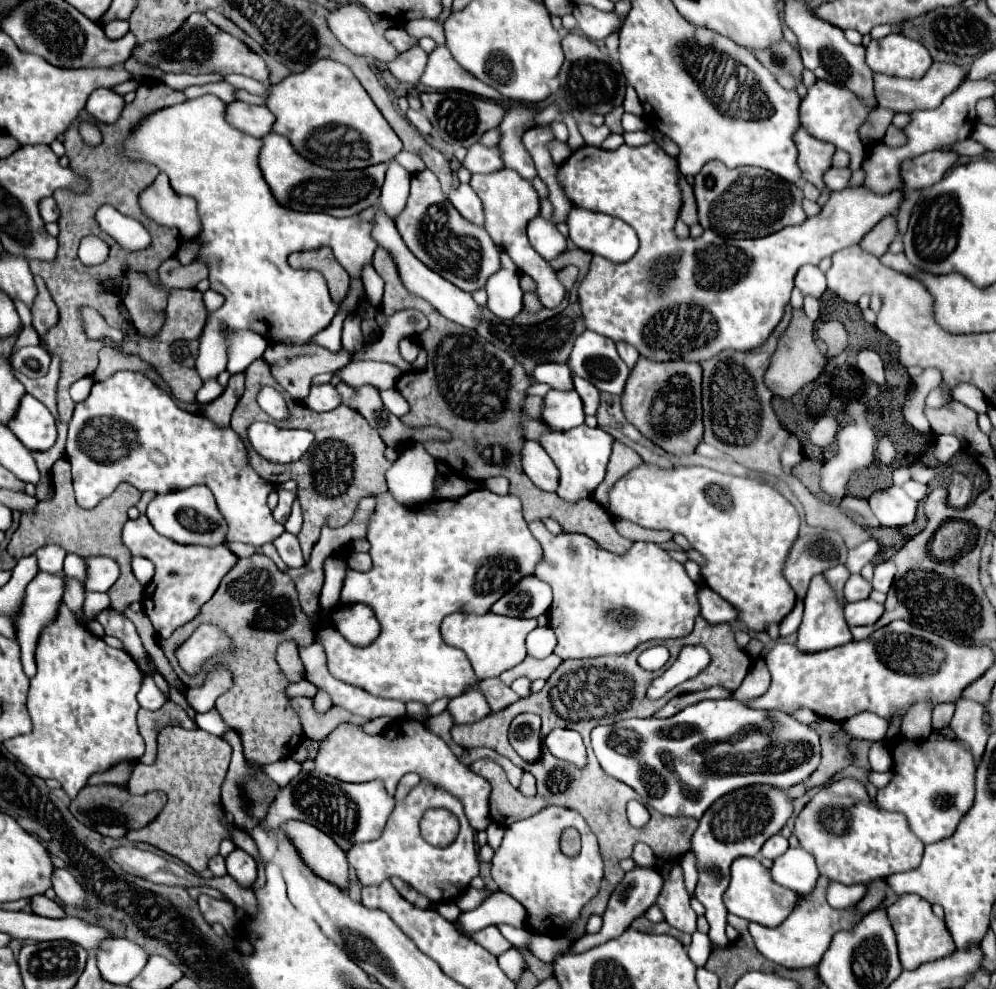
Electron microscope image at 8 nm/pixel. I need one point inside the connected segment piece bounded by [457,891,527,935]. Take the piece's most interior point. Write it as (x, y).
(499, 907)

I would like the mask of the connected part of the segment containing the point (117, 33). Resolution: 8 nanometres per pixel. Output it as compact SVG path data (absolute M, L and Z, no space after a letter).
M109 21L103 25L103 31L109 39L119 39L129 31L129 23L127 21Z

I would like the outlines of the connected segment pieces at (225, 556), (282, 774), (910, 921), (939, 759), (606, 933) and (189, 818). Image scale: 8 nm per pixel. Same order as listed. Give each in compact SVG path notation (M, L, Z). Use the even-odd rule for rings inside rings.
M139 515L137 519L129 519L125 523L123 543L129 547L133 555L147 557L155 565L155 577L151 579L151 585L145 587L143 611L151 619L159 639L169 639L177 627L194 619L201 605L209 601L215 589L219 587L227 569L231 569L231 565L235 565L237 561L237 557L227 549L227 545L211 549L211 547L189 547L175 543L159 535L151 527L145 515Z
M291 758L281 759L268 765L259 765L255 761L247 761L249 767L257 767L266 773L279 787L285 787L289 781L297 776L301 771L301 764Z
M903 895L895 905L889 909L889 917L893 923L893 929L897 933L897 945L899 945L899 959L905 969L917 969L923 963L947 957L951 951L955 951L953 937L939 917L931 911L931 903L923 901L919 895Z
M905 739L887 741L893 757L893 779L877 791L877 805L887 811L899 811L909 819L911 831L925 843L937 843L949 837L961 817L971 809L975 795L975 761L969 749L957 739Z
M635 867L633 871L625 873L623 881L615 887L615 891L613 891L613 895L609 899L607 911L603 913L603 927L601 927L601 931L595 933L595 935L583 935L581 939L577 939L575 941L575 949L571 949L571 953L583 953L583 951L587 951L587 949L591 949L591 947L595 947L599 943L605 943L609 939L619 937L631 925L633 919L641 917L657 901L661 889L663 889L663 879L661 879L661 875L659 875L657 869Z
M165 727L159 733L159 753L157 753L155 763L137 765L127 785L129 785L129 791L135 795L143 795L149 791L165 791L169 801L167 801L165 809L161 811L161 815L151 825L127 833L127 839L149 843L149 845L181 859L183 863L191 865L195 871L205 871L209 859L219 853L219 843L225 837L231 837L223 825L223 811L219 809L219 793L221 793L221 785L227 775L229 761L231 761L231 745L225 739L215 737L203 729L187 731L183 727Z

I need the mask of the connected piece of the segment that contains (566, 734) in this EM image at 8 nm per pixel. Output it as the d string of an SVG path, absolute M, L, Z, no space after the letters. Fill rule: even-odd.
M553 729L545 739L545 747L555 757L563 761L571 761L573 765L585 765L587 761L583 739L573 729Z

